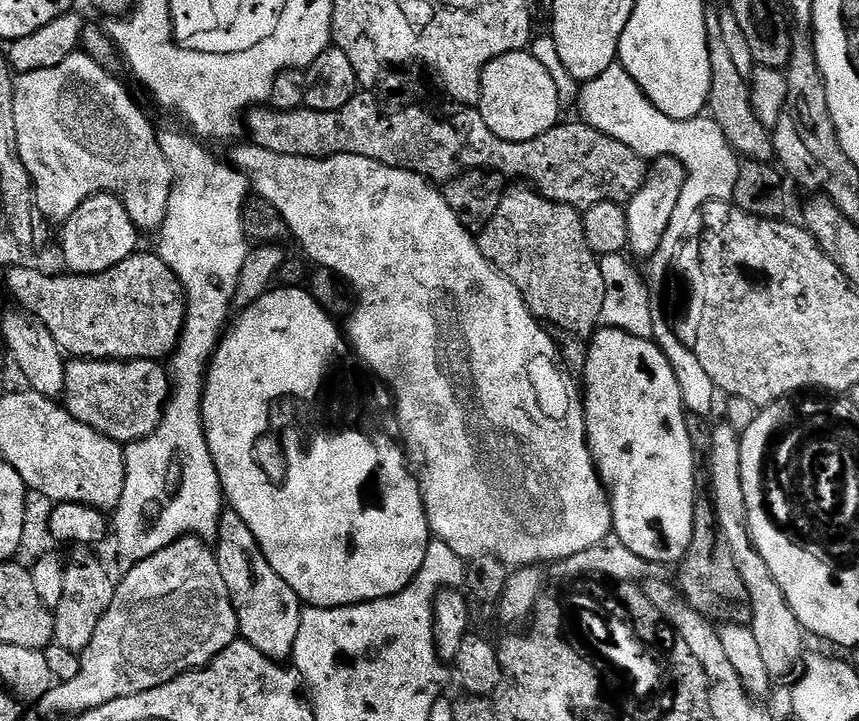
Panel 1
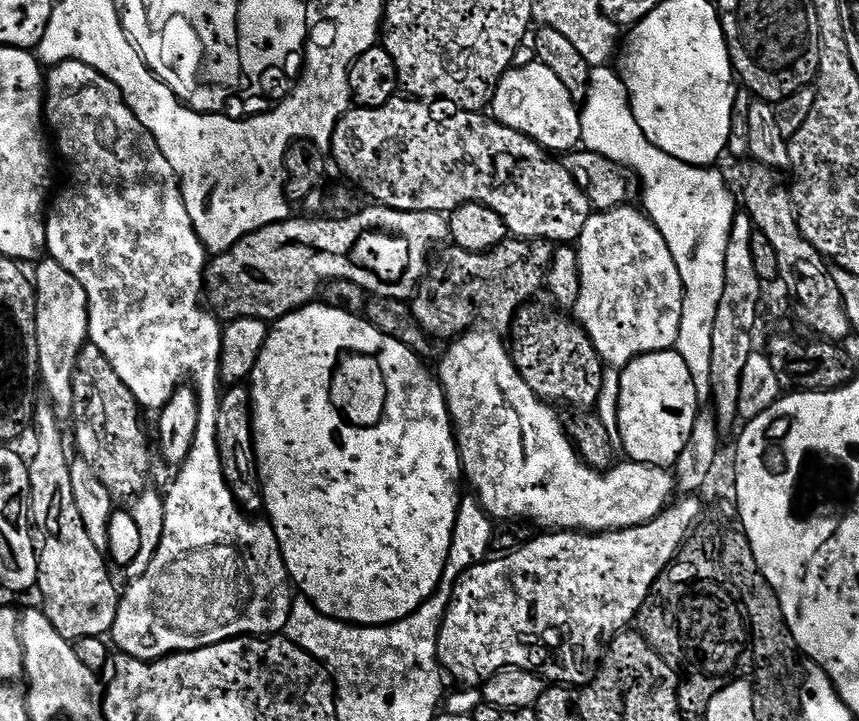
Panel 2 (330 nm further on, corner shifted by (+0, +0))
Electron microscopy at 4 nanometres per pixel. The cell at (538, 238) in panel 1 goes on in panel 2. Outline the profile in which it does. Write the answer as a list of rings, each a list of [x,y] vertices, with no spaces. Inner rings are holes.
[[[528,306],[521,308],[510,329],[512,361],[516,363],[526,386],[530,386],[530,390],[534,390],[534,394],[538,394],[545,402],[555,402],[557,405],[576,404],[572,406],[580,410],[599,405],[606,365],[596,352],[586,330],[571,315],[559,311],[544,312],[528,324],[528,319],[532,316],[530,309]]]

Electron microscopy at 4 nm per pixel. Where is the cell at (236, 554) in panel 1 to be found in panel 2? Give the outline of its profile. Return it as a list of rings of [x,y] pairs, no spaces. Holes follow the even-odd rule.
[[[232,386],[221,395],[218,406],[218,454],[222,462],[222,474],[226,478],[228,485],[232,487],[232,493],[236,503],[249,514],[260,514],[266,508],[266,484],[260,475],[258,463],[258,436],[254,431],[254,421],[252,419],[252,393],[247,387]]]

